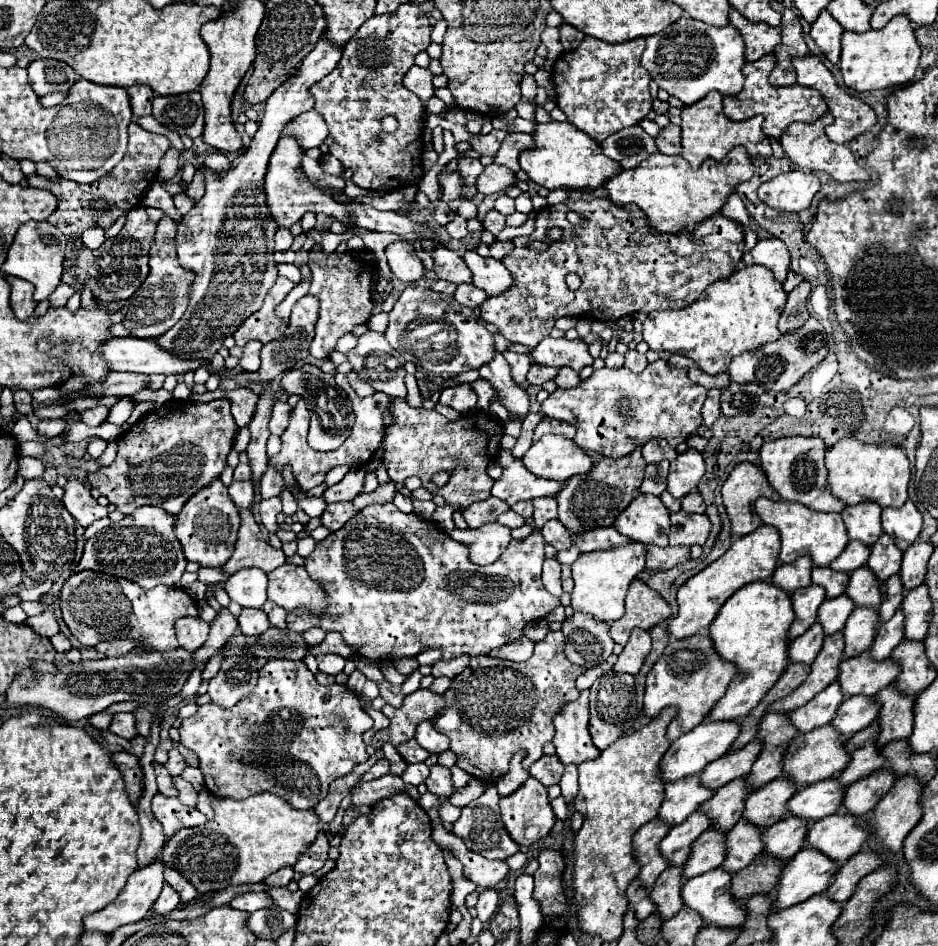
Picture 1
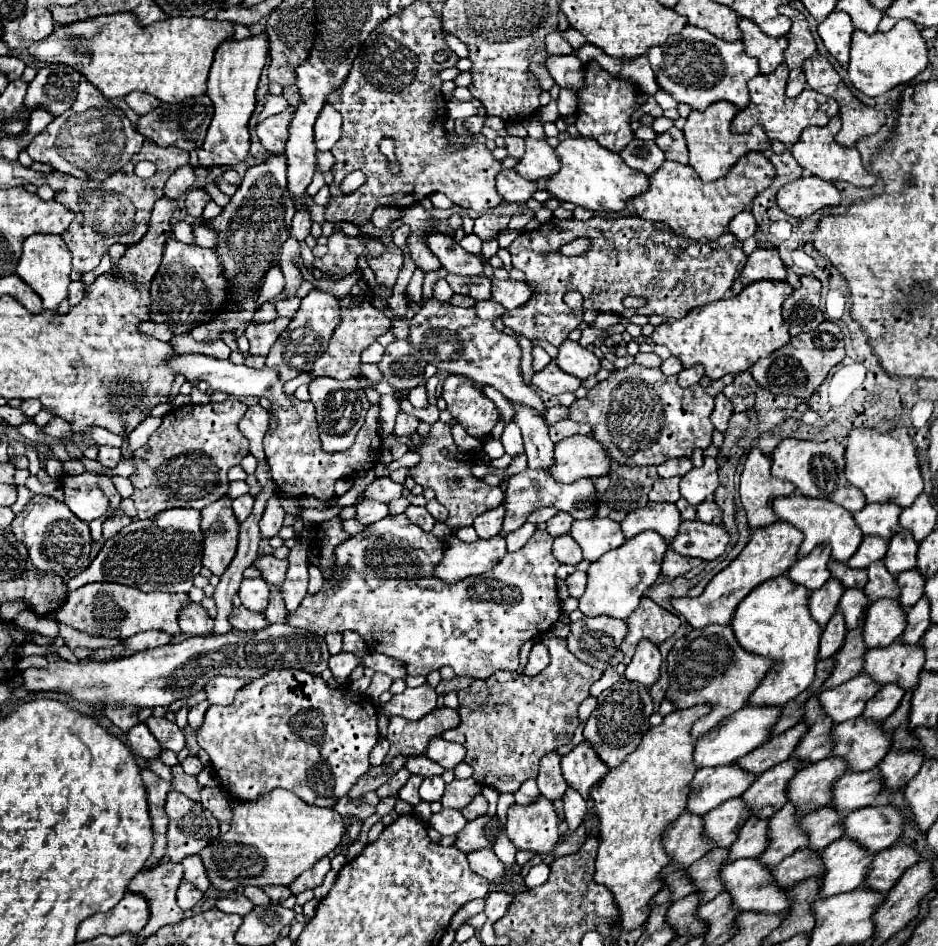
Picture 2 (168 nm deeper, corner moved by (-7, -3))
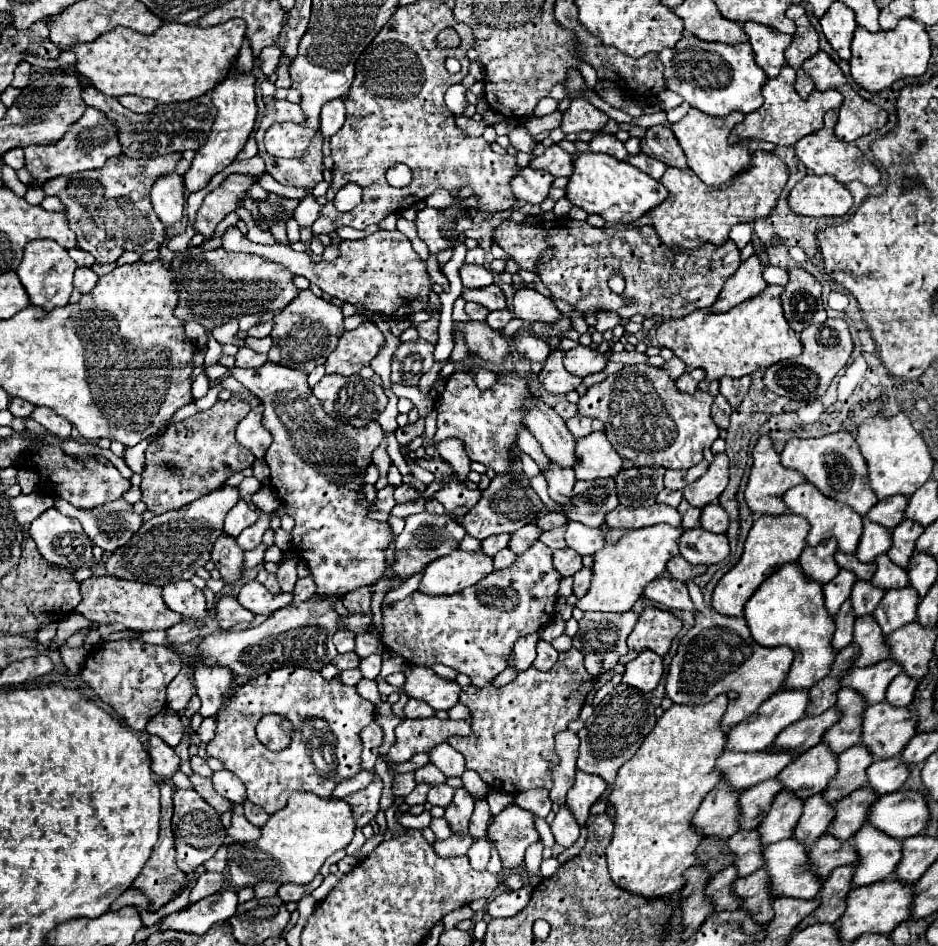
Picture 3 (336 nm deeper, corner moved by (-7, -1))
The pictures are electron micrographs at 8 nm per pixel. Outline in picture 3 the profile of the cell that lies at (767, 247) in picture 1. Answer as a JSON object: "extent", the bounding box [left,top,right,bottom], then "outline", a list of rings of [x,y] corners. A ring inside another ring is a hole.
{"extent":[711,255,767,313],"outline":[[[751,255],[747,261],[743,261],[741,267],[735,271],[735,275],[731,275],[727,279],[727,283],[725,283],[723,291],[719,293],[711,311],[715,311],[715,313],[729,311],[731,307],[761,293],[767,287],[767,281],[763,279],[761,271],[763,271],[763,265],[757,255]]]}

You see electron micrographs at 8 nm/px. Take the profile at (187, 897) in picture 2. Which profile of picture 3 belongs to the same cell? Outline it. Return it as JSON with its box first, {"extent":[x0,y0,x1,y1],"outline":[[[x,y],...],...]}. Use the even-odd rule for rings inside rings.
{"extent":[189,873,225,903],"outline":[[[203,873],[203,875],[199,875],[195,887],[189,893],[189,901],[193,903],[193,901],[199,901],[203,897],[209,897],[209,895],[217,893],[223,887],[223,883],[225,883],[225,879],[223,879],[221,873]]]}

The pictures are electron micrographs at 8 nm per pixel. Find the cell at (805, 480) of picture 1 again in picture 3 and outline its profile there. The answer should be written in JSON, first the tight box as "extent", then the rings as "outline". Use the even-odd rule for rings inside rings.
{"extent":[781,431,877,515],"outline":[[[837,431],[819,439],[789,439],[781,451],[781,465],[803,473],[807,483],[815,485],[825,497],[849,505],[859,515],[865,515],[877,503],[867,481],[865,459],[861,457],[853,435],[847,431]]]}

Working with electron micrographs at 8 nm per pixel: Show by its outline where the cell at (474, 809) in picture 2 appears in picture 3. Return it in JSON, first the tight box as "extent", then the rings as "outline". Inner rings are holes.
{"extent":[469,799,491,839],"outline":[[[477,799],[475,801],[475,811],[471,815],[471,821],[469,821],[469,833],[475,837],[475,839],[483,839],[485,837],[485,827],[491,819],[491,811],[489,811],[489,803],[485,799]]]}

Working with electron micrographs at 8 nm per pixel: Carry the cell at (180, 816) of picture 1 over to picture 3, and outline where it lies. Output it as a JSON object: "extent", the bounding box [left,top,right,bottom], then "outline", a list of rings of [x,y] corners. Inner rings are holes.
{"extent":[173,789,225,873],"outline":[[[177,789],[173,793],[173,837],[175,837],[175,851],[177,851],[177,867],[185,873],[191,873],[195,867],[205,863],[215,855],[215,851],[225,841],[225,829],[219,821],[217,811],[211,805],[205,805],[205,801],[199,797],[193,789]]]}

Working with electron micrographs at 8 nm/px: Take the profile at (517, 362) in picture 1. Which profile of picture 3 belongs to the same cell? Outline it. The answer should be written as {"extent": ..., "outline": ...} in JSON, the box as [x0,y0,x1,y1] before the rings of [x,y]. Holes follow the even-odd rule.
{"extent":[513,335,549,363],"outline":[[[517,335],[513,337],[515,341],[515,349],[529,361],[539,361],[539,363],[545,363],[545,357],[549,357],[549,345],[547,341],[543,341],[541,337],[535,337],[535,335]]]}

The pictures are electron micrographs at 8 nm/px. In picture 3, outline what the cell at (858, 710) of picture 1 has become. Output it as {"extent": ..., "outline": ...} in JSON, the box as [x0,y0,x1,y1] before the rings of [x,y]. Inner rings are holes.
{"extent":[885,673,917,707],"outline":[[[901,673],[887,687],[885,701],[889,705],[893,705],[893,707],[907,707],[911,703],[911,699],[913,699],[915,687],[917,687],[917,681],[911,679],[911,677],[907,677],[905,673]]]}

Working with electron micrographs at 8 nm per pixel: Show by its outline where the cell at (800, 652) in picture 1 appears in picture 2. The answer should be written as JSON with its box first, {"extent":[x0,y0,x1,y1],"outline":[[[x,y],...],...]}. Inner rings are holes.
{"extent":[819,609,845,659],"outline":[[[837,609],[837,613],[831,617],[831,621],[827,623],[825,631],[823,631],[823,637],[821,637],[821,647],[819,647],[819,659],[825,659],[825,657],[833,657],[843,641],[845,641],[845,617],[843,613]]]}

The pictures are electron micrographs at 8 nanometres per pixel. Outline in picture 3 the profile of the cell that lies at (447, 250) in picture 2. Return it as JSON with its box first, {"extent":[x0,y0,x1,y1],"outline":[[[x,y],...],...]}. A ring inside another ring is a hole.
{"extent":[459,265,493,289],"outline":[[[463,265],[459,269],[461,281],[465,287],[471,289],[479,289],[479,287],[487,287],[493,283],[493,275],[485,265]]]}

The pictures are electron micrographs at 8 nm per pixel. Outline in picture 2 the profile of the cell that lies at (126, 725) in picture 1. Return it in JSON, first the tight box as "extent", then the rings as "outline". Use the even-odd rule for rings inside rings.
{"extent":[127,723,163,759],"outline":[[[139,723],[137,727],[133,727],[133,731],[127,733],[127,739],[129,739],[131,749],[143,759],[159,759],[159,755],[163,751],[159,741],[151,735],[151,731],[147,729],[145,723]]]}

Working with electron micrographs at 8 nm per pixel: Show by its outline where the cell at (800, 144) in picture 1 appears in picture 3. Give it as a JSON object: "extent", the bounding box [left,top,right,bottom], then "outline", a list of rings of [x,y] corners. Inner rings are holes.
{"extent":[795,111,879,185],"outline":[[[829,111],[825,113],[825,125],[823,129],[819,129],[817,133],[811,133],[807,137],[803,137],[801,141],[797,141],[795,145],[795,153],[797,157],[803,161],[803,165],[807,169],[811,169],[815,175],[831,175],[835,177],[839,183],[847,185],[851,181],[861,181],[865,185],[877,185],[879,183],[879,171],[877,167],[865,159],[865,155],[861,153],[861,149],[857,145],[851,145],[851,143],[843,143],[835,137],[835,123],[837,123],[837,111]]]}

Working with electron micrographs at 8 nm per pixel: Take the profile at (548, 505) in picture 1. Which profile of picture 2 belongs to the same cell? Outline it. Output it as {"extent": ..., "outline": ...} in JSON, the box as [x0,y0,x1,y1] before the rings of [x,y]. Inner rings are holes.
{"extent":[547,511,573,537],"outline":[[[559,511],[559,515],[555,515],[553,519],[547,521],[547,533],[551,537],[561,537],[561,535],[567,535],[569,529],[571,529],[571,523],[573,523],[573,517],[571,515],[565,515]]]}

